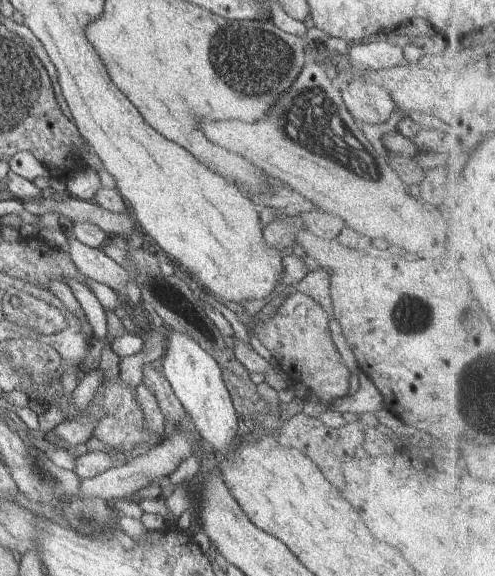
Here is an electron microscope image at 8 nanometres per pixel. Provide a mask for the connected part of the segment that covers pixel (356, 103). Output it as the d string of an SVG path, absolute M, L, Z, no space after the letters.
M362 77L350 81L341 98L352 117L372 125L385 122L396 111L390 92Z

